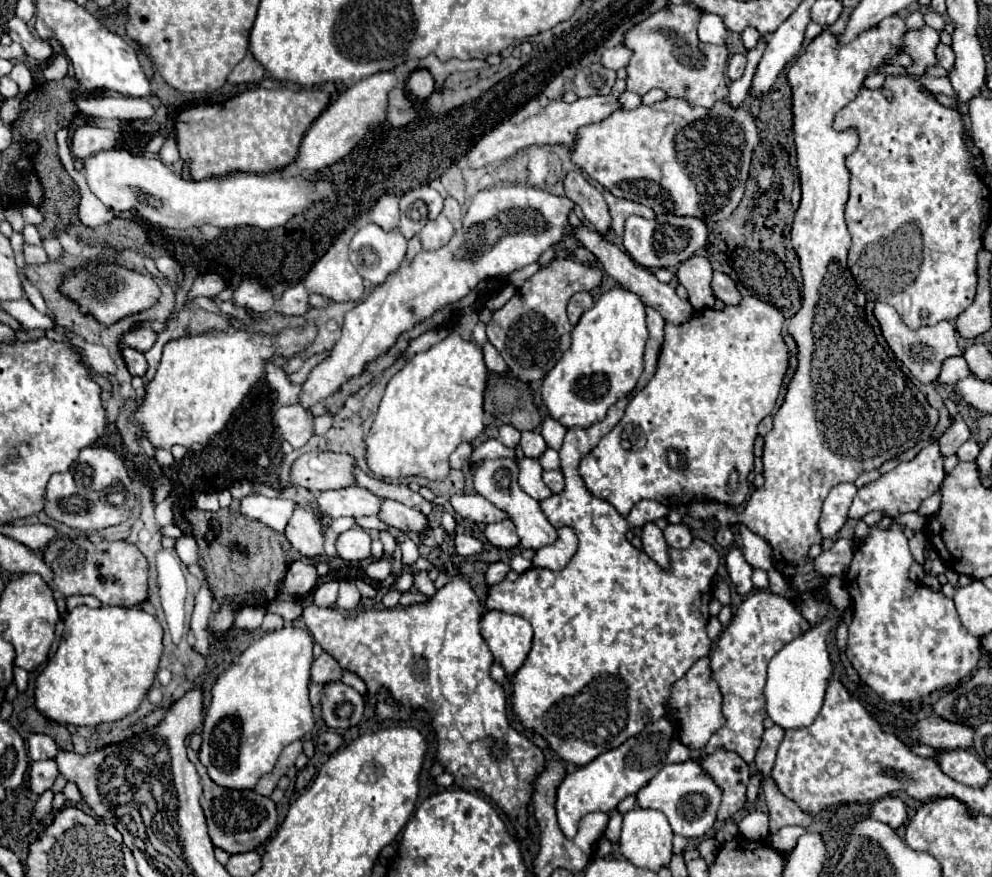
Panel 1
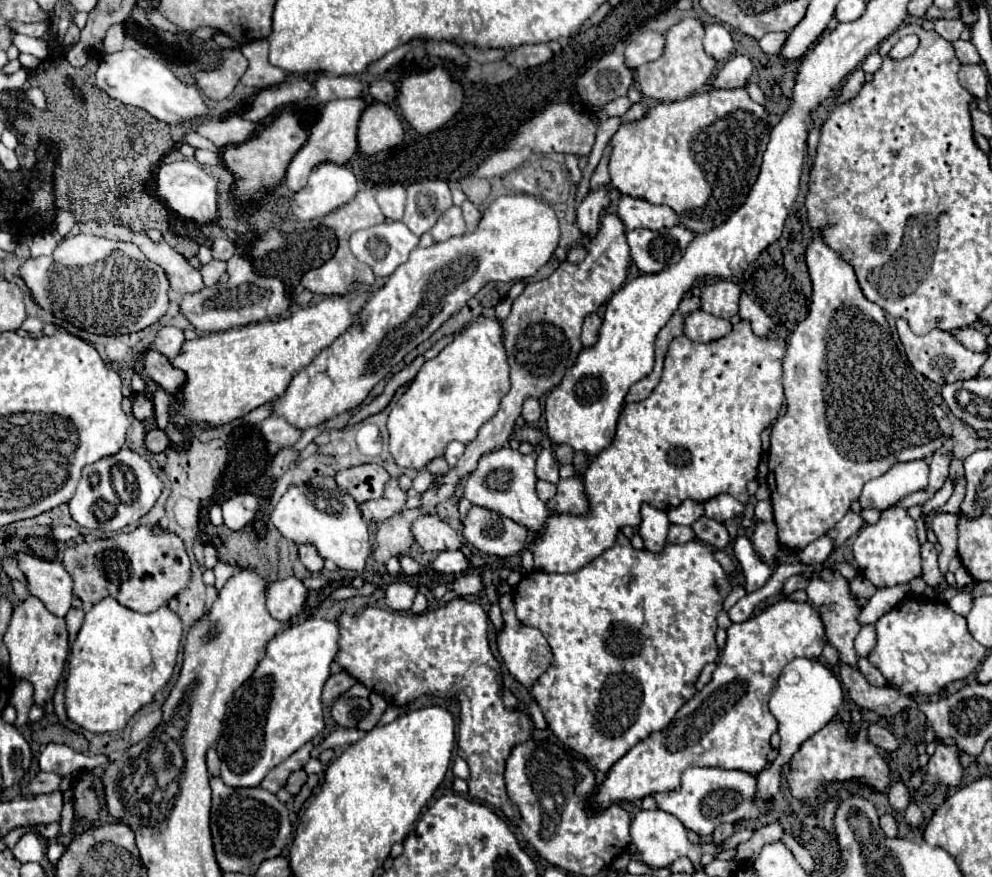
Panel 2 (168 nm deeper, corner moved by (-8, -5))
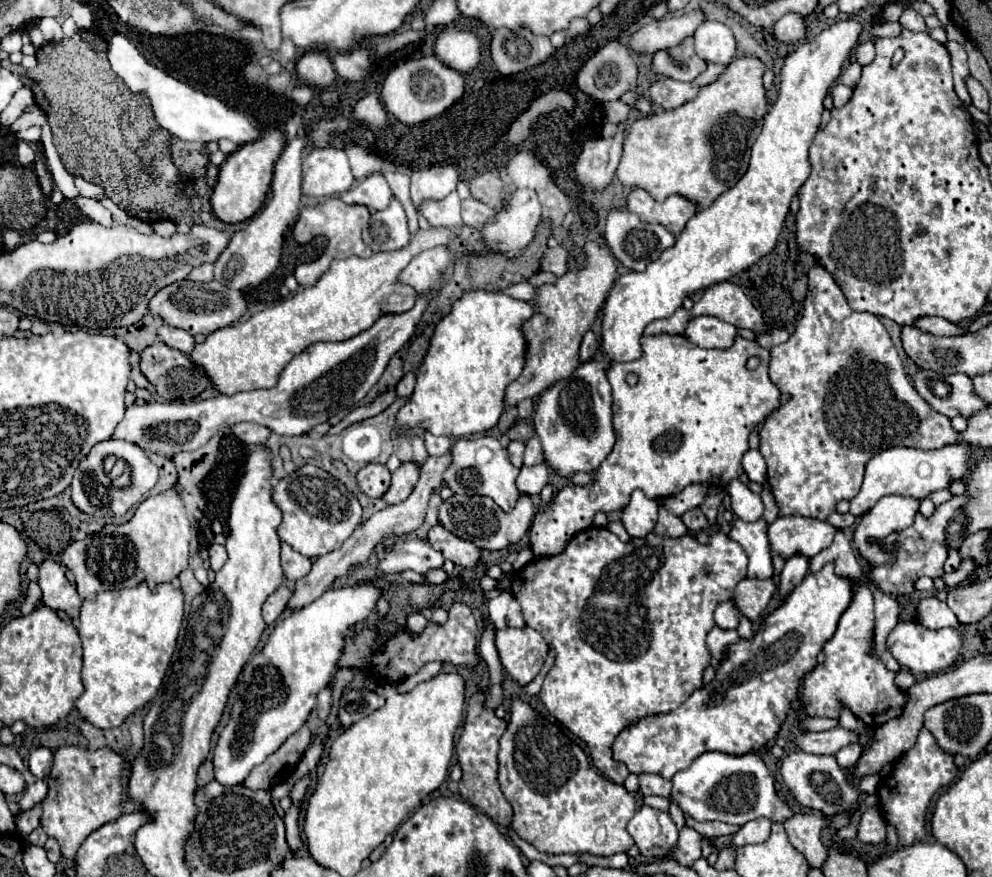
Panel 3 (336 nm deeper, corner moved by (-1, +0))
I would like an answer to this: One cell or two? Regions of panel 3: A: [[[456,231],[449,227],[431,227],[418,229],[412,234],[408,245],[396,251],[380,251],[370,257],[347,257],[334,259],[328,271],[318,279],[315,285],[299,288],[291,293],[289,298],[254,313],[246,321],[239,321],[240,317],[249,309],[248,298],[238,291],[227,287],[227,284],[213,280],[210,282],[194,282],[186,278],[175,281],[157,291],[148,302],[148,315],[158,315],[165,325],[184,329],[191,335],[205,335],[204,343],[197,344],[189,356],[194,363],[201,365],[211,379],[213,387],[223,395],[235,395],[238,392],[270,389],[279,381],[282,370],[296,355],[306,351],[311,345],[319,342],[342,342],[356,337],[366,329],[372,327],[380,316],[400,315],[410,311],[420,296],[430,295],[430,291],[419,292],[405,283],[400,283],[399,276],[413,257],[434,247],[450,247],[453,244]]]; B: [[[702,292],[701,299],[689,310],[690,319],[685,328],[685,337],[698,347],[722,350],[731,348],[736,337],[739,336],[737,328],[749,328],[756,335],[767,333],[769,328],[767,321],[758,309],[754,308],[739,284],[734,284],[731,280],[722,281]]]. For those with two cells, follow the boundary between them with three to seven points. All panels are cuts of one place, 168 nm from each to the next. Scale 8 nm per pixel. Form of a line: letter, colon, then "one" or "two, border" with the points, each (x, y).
A: two, border (238, 320), (228, 326), (218, 328), (206, 336)
B: two, border (690, 319), (700, 315), (716, 316), (730, 322), (736, 328)

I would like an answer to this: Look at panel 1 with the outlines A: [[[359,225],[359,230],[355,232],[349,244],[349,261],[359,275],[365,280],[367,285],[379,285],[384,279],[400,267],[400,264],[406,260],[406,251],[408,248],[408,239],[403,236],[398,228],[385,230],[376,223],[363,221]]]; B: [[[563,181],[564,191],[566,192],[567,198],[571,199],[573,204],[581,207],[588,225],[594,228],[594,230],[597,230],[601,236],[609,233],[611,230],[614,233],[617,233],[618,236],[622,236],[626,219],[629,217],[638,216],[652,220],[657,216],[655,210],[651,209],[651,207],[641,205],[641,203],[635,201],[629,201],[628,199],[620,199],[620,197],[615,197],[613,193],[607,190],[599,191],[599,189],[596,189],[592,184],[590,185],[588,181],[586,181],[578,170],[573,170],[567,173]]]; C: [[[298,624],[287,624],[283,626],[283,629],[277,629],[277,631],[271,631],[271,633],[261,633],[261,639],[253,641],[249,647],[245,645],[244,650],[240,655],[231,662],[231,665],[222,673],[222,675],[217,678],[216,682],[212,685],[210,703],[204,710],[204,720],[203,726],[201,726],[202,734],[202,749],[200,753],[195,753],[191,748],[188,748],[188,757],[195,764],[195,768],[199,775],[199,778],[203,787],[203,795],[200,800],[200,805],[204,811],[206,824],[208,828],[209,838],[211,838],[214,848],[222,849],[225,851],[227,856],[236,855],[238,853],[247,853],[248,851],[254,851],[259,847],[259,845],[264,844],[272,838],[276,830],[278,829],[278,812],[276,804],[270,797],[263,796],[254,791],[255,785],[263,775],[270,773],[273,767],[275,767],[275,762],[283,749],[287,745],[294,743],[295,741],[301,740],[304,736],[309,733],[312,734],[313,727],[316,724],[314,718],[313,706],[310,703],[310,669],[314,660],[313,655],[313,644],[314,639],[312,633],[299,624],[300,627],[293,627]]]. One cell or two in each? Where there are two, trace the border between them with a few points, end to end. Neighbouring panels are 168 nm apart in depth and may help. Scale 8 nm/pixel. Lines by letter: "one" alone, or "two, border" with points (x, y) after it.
A: one
B: two, border (602, 191), (602, 197), (606, 202), (608, 213), (611, 217), (611, 229)
C: two, border (198, 754), (197, 758), (207, 770), (208, 776), (219, 785), (238, 789), (253, 789)

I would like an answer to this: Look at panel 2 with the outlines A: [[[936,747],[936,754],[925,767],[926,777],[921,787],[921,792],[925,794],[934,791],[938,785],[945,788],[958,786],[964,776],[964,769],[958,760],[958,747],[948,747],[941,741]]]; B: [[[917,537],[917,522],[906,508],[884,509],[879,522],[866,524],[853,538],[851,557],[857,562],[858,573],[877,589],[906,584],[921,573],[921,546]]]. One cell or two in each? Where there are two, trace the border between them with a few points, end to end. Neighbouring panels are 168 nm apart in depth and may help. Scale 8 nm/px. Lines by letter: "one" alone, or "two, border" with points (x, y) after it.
A: one
B: one

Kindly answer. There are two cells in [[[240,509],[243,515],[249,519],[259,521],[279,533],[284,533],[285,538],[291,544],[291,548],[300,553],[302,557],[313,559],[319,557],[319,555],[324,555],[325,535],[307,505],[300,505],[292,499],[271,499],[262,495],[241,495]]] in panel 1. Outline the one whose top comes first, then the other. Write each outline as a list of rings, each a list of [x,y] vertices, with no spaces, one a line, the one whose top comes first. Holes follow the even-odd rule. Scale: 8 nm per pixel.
[[[241,495],[240,509],[243,515],[259,521],[279,533],[284,533],[295,510],[301,506],[292,499],[274,499],[266,496]]]
[[[301,505],[295,510],[284,534],[291,548],[302,557],[313,559],[324,555],[325,535],[307,505]]]

